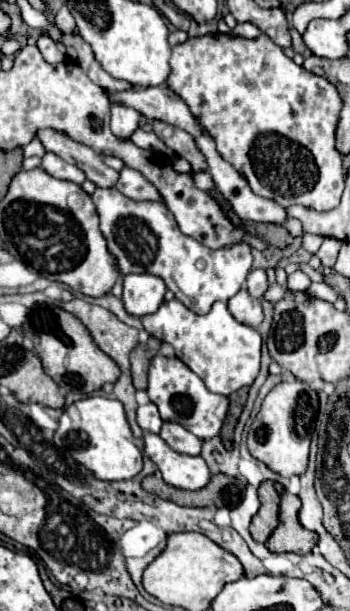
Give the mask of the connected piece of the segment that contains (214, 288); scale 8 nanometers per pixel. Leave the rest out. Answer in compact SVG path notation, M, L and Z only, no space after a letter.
M115 188L95 190L91 198L97 206L101 232L119 262L121 276L151 272L163 278L175 298L195 314L207 314L215 302L227 302L245 284L245 276L253 262L247 244L235 244L233 248L221 250L207 248L177 228L173 212L169 212L163 202L131 200Z

